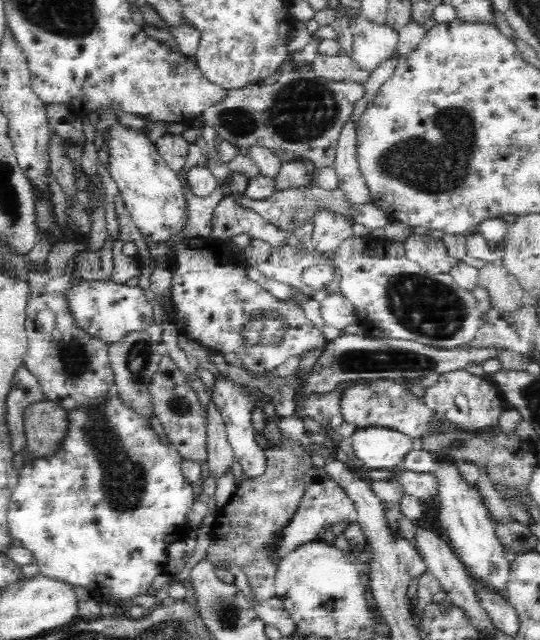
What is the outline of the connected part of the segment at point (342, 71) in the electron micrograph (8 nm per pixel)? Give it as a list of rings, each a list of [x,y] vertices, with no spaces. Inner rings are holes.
[[[316,55],[312,61],[311,69],[316,73],[316,77],[323,77],[329,81],[357,81],[365,83],[371,73],[358,68],[357,62],[349,59],[345,55],[323,57]]]

